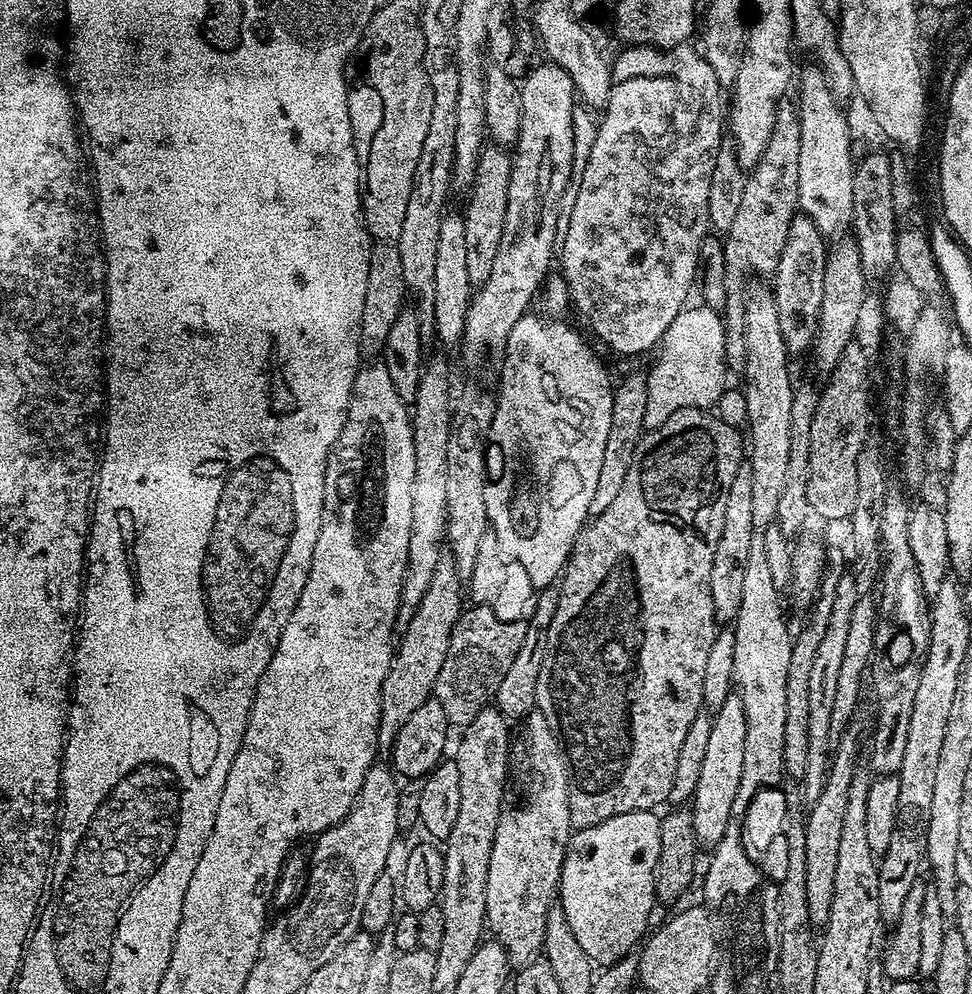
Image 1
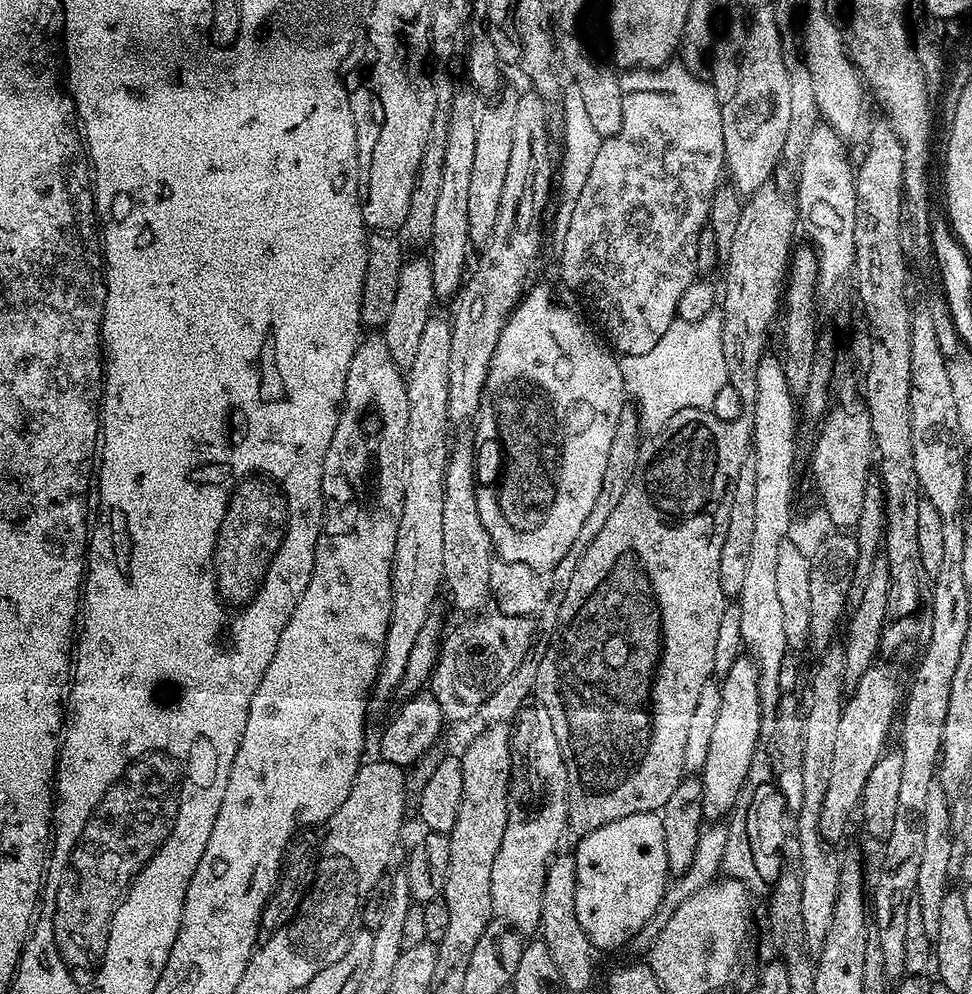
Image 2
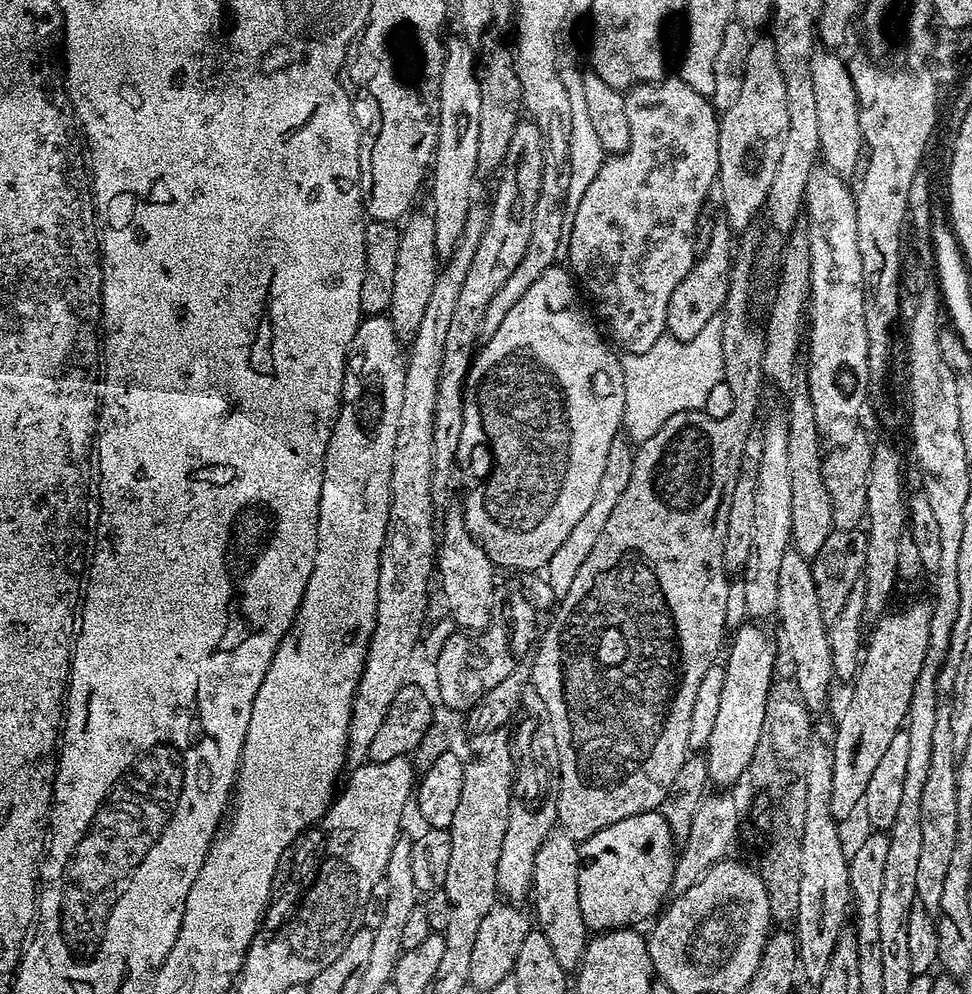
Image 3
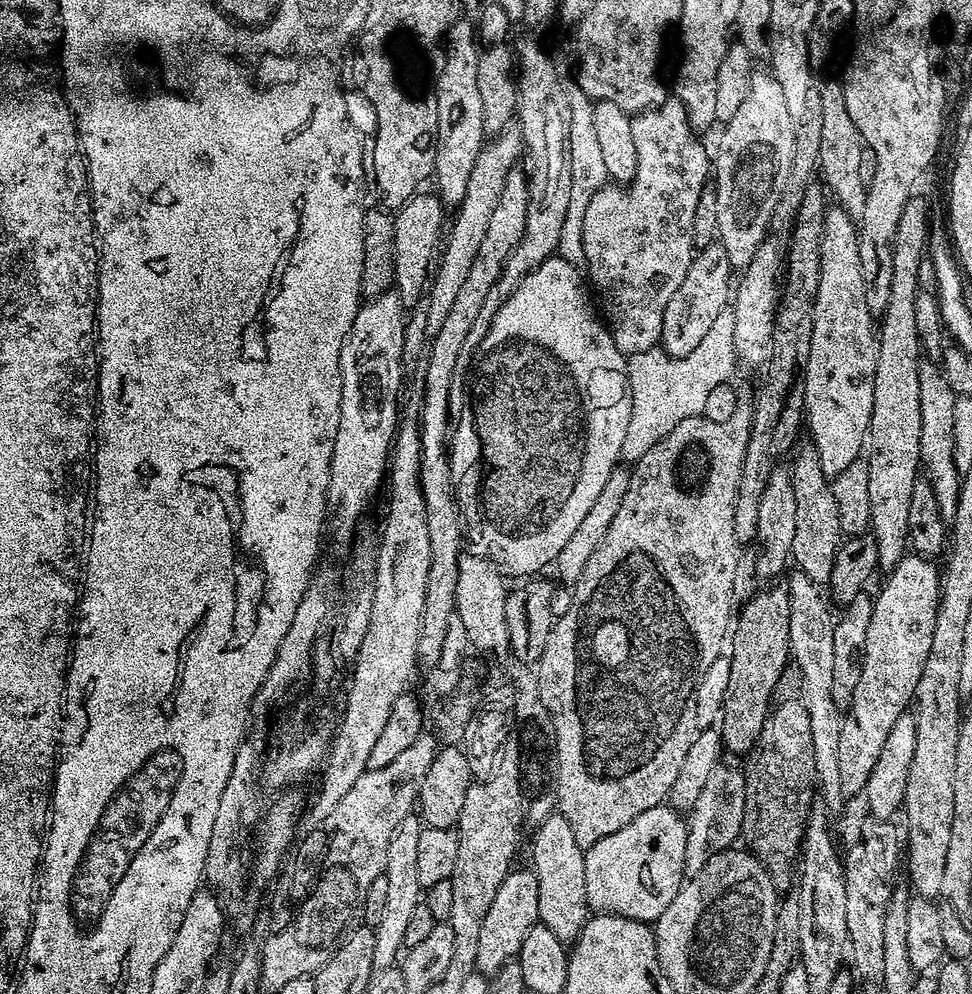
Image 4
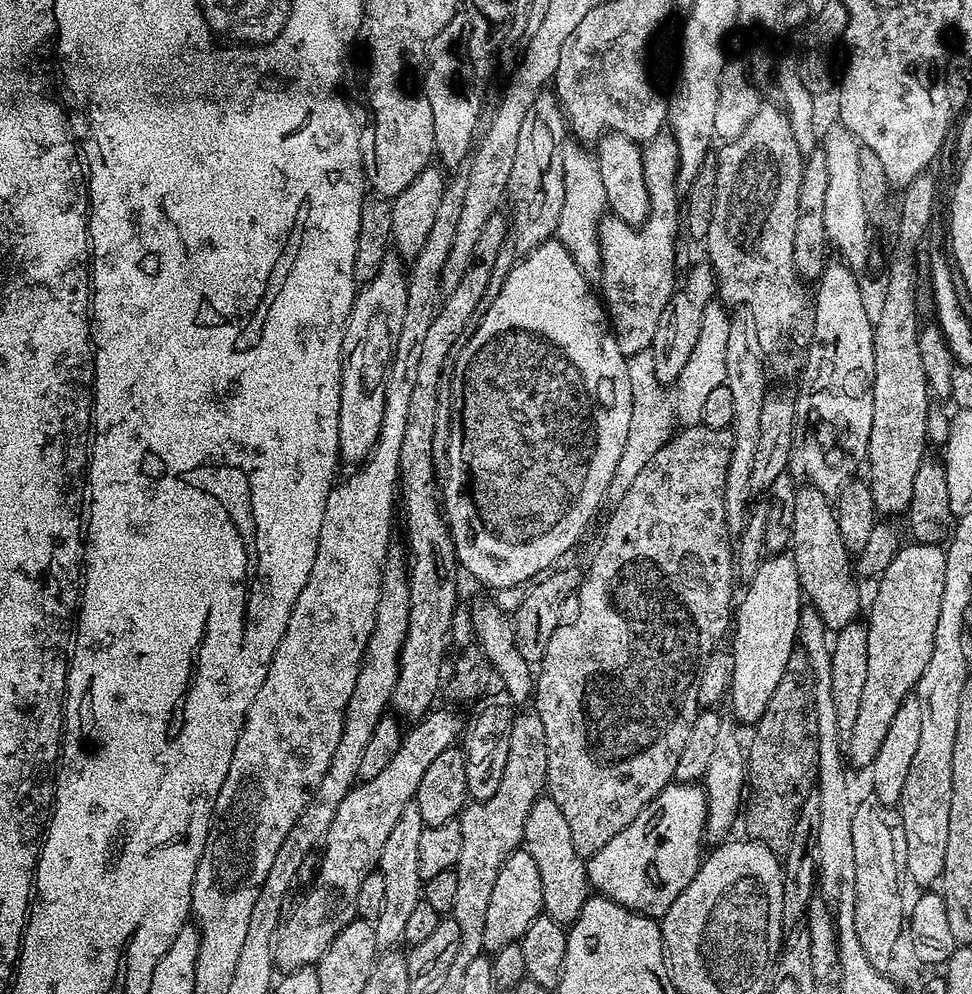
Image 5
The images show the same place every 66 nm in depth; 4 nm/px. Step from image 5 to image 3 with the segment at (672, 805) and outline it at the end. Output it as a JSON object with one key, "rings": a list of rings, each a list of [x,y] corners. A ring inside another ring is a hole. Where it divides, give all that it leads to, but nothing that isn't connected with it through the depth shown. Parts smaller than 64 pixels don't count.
{"rings":[[[658,810],[655,812],[643,812],[630,818],[622,818],[622,822],[614,822],[614,826],[606,826],[606,830],[598,830],[589,840],[580,844],[580,869],[578,870],[578,906],[582,909],[582,918],[586,926],[596,934],[602,932],[611,932],[614,928],[627,928],[629,926],[639,925],[639,920],[651,921],[665,907],[669,899],[671,890],[671,880],[674,878],[675,866],[677,862],[677,849],[674,848],[672,831],[666,822],[664,815]]]}

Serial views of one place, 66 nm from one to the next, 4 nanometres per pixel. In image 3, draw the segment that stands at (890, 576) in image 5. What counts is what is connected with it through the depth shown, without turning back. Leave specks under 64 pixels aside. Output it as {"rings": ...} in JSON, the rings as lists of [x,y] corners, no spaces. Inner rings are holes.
{"rings":[[[927,603],[908,604],[905,608],[889,611],[881,620],[876,621],[866,640],[863,649],[862,663],[859,672],[851,685],[852,697],[836,724],[836,737],[830,740],[832,749],[832,773],[834,774],[834,791],[830,793],[830,810],[837,822],[850,814],[850,810],[863,801],[866,786],[874,774],[882,754],[890,746],[896,732],[905,727],[910,710],[910,698],[914,694],[914,682],[918,682],[918,674],[922,674],[922,666],[926,662],[926,650],[930,642],[930,620],[932,609]]]}

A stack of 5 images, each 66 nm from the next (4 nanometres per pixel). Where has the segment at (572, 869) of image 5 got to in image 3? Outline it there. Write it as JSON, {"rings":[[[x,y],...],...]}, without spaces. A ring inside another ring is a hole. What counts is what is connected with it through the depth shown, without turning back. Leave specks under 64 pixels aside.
{"rings":[[[563,830],[553,831],[538,850],[534,860],[530,901],[536,907],[534,920],[538,931],[546,934],[562,970],[572,974],[579,969],[588,948],[590,929],[582,918],[578,906],[578,870],[580,869],[580,844],[571,840]]]}

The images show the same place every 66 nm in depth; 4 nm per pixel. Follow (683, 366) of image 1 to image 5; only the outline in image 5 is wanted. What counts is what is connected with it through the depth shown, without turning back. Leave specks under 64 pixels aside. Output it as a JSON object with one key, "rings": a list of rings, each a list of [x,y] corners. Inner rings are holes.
{"rings":[[[713,300],[708,304],[694,353],[690,354],[690,361],[683,367],[682,374],[673,385],[665,386],[656,375],[651,351],[627,357],[632,395],[630,430],[626,434],[626,446],[622,446],[622,458],[618,458],[616,473],[608,487],[609,501],[615,502],[624,497],[634,478],[638,478],[638,473],[646,467],[646,462],[650,462],[650,458],[654,458],[654,454],[662,450],[665,442],[672,439],[678,424],[681,427],[692,427],[700,423],[707,396],[714,390],[714,386],[725,383],[726,347],[731,321],[730,314],[726,311],[727,307],[721,301]]]}

